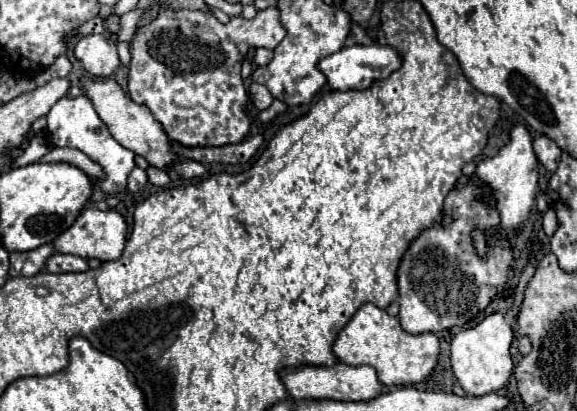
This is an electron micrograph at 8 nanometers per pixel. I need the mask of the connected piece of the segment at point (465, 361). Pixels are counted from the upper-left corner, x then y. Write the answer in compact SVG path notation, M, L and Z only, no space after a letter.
M501 313L487 315L481 323L469 329L461 329L451 339L451 365L457 381L463 385L463 389L469 395L487 395L497 389L501 389L511 373L513 373L513 361L509 355L509 347L513 341L513 329L503 319Z

